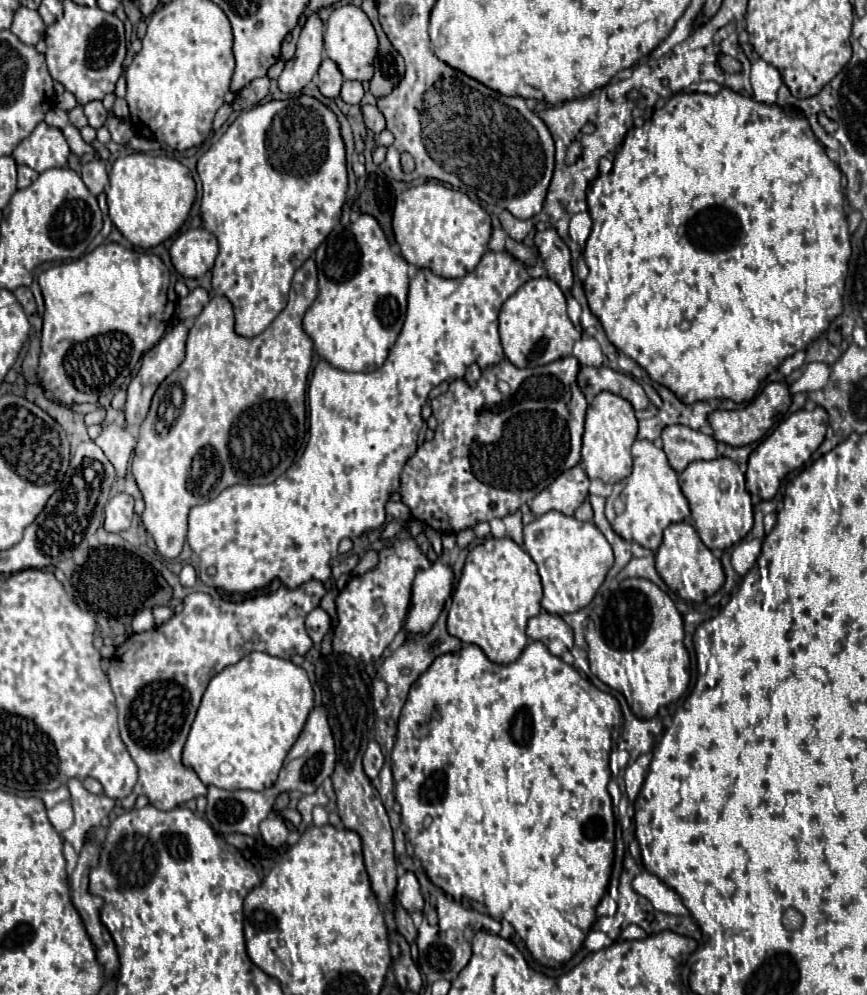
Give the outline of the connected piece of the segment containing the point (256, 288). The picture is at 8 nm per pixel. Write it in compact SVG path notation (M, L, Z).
M307 94L293 96L293 98L287 98L287 100L273 100L273 102L259 104L255 108L251 108L251 110L243 110L235 118L235 122L225 130L225 134L199 158L197 172L199 172L199 178L201 178L203 187L199 216L203 220L203 228L209 230L217 238L217 242L219 242L219 254L217 254L217 260L215 260L215 266L213 266L213 280L211 280L213 294L227 296L229 302L233 304L233 310L235 310L235 330L239 334L249 336L249 338L257 336L285 308L289 286L291 286L295 270L331 234L333 226L341 218L341 208L345 204L345 192L347 192L347 160L345 160L345 144L343 144L343 138L341 138L339 120L337 120L337 116L335 116L335 112L331 108L327 108L323 102L319 102L317 98L307 96Z

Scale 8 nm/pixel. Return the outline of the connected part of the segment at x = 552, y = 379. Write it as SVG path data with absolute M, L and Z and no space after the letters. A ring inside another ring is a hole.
M573 356L539 368L517 368L503 358L499 364L481 370L475 388L463 378L453 380L447 392L431 400L433 416L437 418L433 440L423 442L401 472L399 494L401 502L411 510L411 518L425 522L441 534L475 528L477 522L489 522L517 512L523 502L535 498L559 474L577 466L581 460L583 416L587 408L587 402L583 402L583 410L577 410L575 404L571 406L571 384L575 384L577 372L579 362ZM497 382L505 382L509 392L501 394Z

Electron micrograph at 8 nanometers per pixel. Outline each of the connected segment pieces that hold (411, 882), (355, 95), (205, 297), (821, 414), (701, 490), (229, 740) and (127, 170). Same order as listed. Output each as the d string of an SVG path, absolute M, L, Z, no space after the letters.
M407 872L405 876L399 878L397 884L397 898L401 902L401 906L411 914L415 910L423 910L423 896L419 890L419 882L415 878L415 874Z
M347 80L347 82L343 84L343 88L341 88L341 98L343 98L343 102L347 102L347 104L359 104L361 98L363 98L363 86L361 86L361 82L351 82L351 80Z
M199 286L199 288L195 288L193 292L189 292L187 298L183 298L183 300L179 302L175 314L177 314L179 320L195 318L195 316L203 310L203 306L205 306L207 302L209 302L209 292Z
M815 408L811 412L807 410L799 410L795 414L791 414L789 418L785 418L749 456L749 468L745 474L747 480L747 490L763 500L771 500L777 490L779 490L779 482L793 470L801 468L811 454L821 446L825 432L827 432L827 422L829 416L823 408Z
M715 458L709 462L703 460L691 462L679 474L679 484L689 502L693 526L707 548L711 550L731 548L733 544L743 540L753 528L751 496L745 490L743 476L739 476L739 466L733 460Z
M251 652L209 680L183 748L183 764L191 766L205 786L271 788L311 708L313 686L301 666L265 652Z
M143 152L119 158L109 174L107 206L117 230L143 250L153 248L173 236L189 216L195 202L195 182L187 166L173 158L149 156Z

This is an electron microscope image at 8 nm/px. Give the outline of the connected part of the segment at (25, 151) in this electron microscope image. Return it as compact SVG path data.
M41 122L13 152L17 164L25 164L37 172L61 168L67 164L71 150L59 128Z

